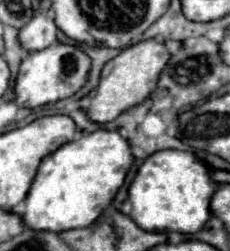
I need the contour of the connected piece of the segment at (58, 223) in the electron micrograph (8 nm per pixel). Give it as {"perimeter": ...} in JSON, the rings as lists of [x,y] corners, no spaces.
{"perimeter":[[[100,128],[64,144],[60,150],[42,160],[26,196],[24,224],[32,230],[52,232],[90,226],[112,204],[128,170],[132,168],[132,162],[132,146],[116,130]]]}

